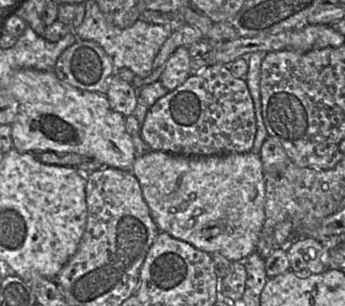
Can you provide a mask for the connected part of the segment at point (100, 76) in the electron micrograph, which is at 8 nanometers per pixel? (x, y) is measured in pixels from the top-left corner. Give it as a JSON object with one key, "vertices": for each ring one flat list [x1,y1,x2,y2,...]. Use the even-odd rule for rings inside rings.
{"vertices":[[77,39,59,56,54,72,75,88,106,95,115,68,112,58,99,44]]}

